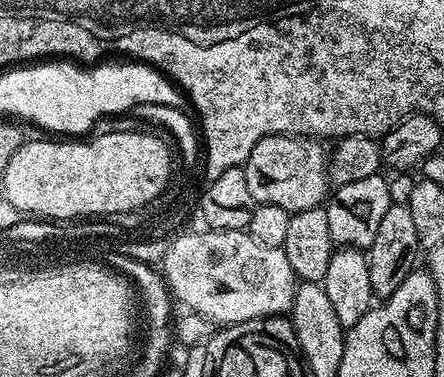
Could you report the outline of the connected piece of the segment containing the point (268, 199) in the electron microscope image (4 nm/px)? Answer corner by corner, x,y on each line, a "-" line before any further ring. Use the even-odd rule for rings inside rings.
269,135
261,139
244,164
248,190
251,191
255,204
280,205
280,209
288,209
292,213
323,206
328,195
328,151
321,145
323,146
317,138
301,135

